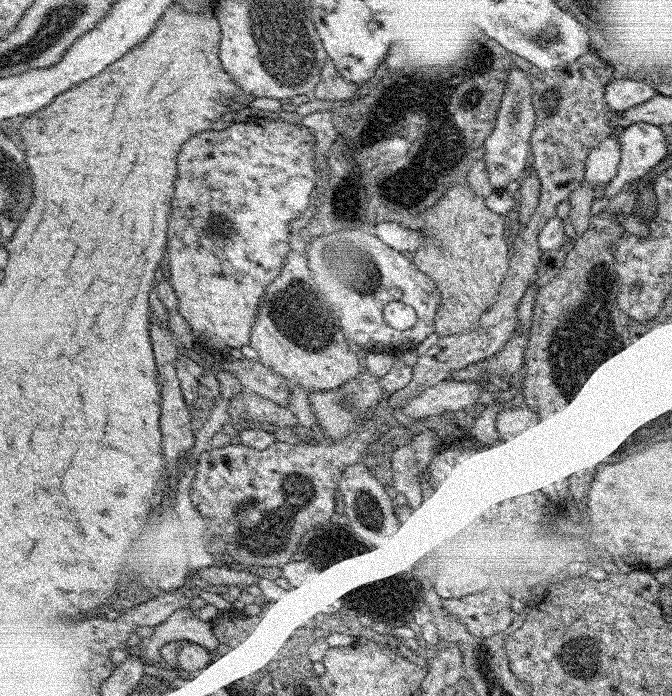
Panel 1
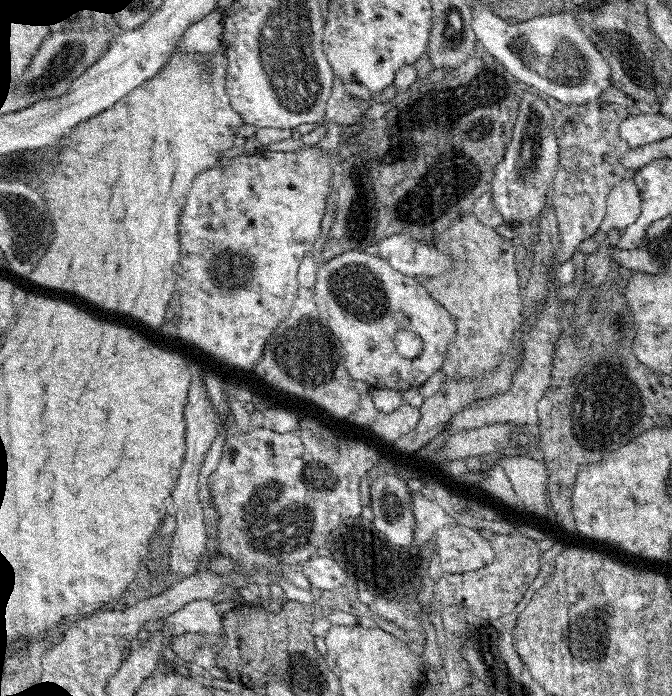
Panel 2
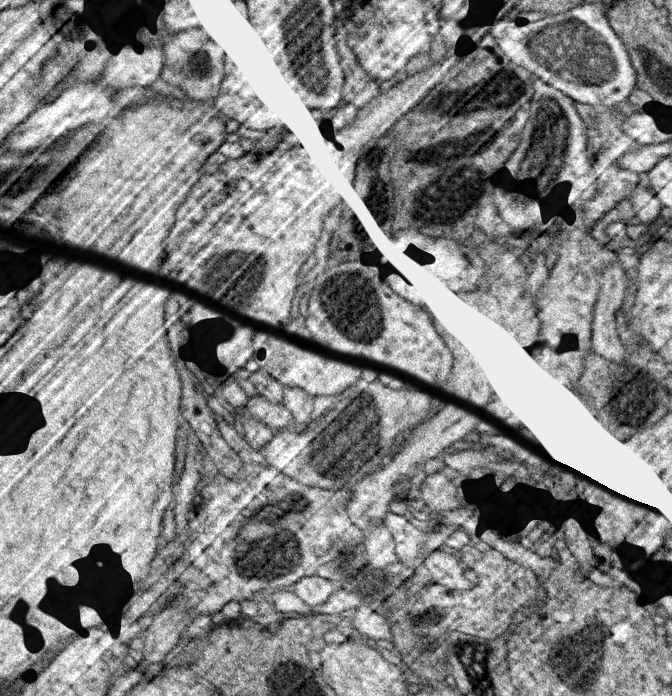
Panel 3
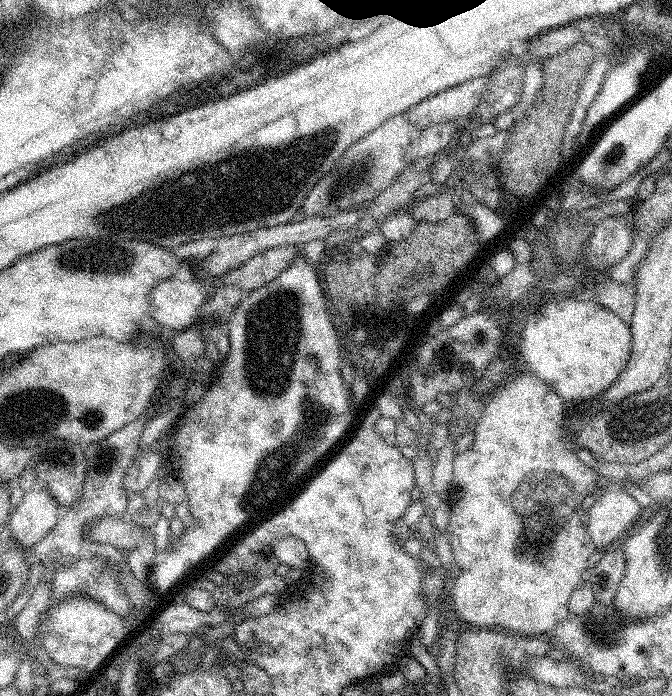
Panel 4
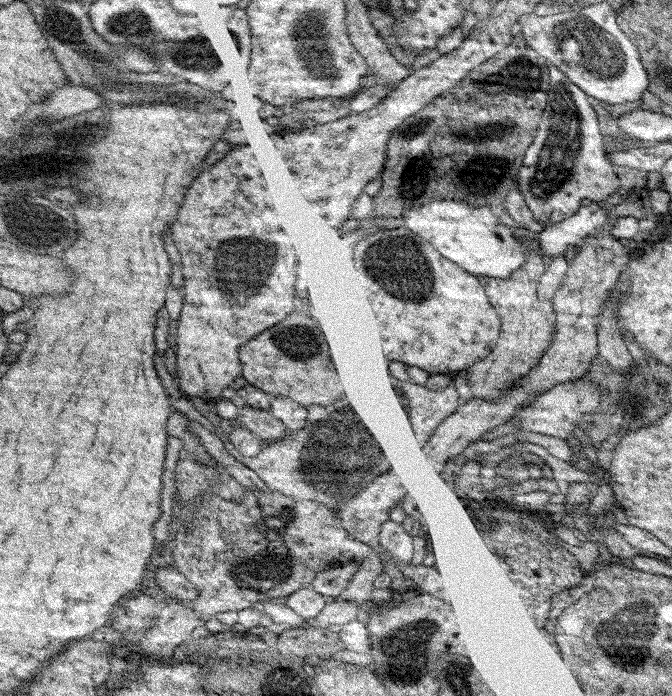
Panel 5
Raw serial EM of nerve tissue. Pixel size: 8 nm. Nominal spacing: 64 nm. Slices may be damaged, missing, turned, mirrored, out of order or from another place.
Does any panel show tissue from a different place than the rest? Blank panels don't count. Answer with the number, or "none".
4

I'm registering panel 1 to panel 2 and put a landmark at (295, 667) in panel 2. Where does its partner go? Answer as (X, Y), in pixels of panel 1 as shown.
(297, 691)

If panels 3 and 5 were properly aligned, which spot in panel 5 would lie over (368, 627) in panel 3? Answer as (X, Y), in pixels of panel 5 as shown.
(355, 640)

